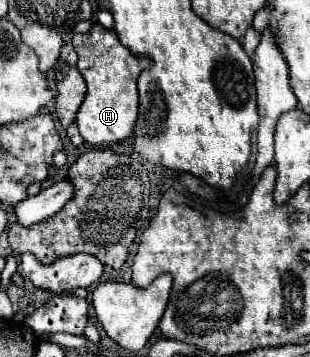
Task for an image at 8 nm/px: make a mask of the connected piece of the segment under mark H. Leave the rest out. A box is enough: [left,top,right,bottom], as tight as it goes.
[72,24,152,146]

